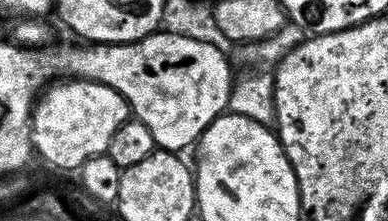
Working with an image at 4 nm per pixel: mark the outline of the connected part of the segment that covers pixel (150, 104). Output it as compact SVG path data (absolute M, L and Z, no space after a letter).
M172 31L150 33L141 41L130 45L98 45L96 43L77 43L76 76L83 79L85 74L93 73L90 81L105 77L104 85L109 85L129 105L132 116L143 122L147 131L155 139L157 149L161 151L182 151L194 144L207 128L222 113L226 112L229 95L235 86L235 76L229 70L229 61L225 53L212 40L184 37Z

